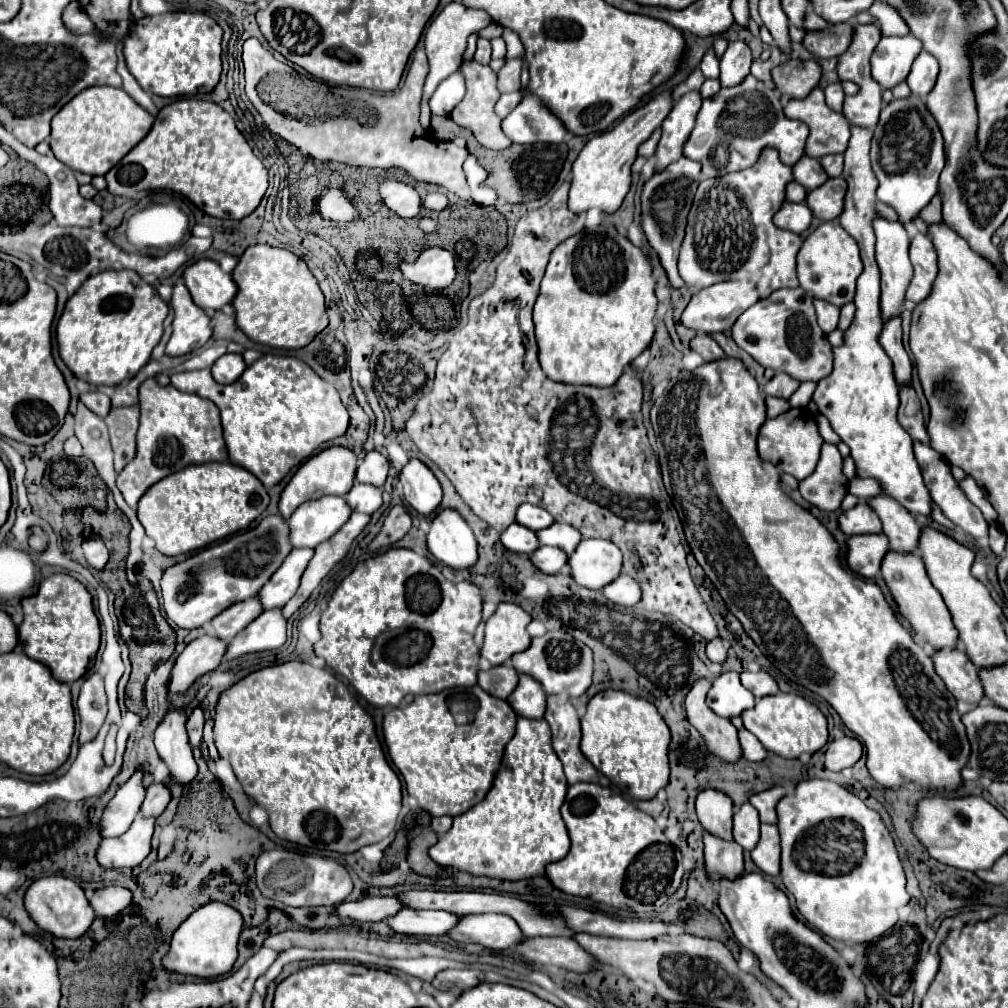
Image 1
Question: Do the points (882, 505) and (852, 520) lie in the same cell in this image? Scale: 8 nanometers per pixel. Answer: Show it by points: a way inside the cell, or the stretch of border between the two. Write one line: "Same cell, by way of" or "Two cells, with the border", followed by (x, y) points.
Two cells, with the border (865, 501), (880, 518), (883, 533)

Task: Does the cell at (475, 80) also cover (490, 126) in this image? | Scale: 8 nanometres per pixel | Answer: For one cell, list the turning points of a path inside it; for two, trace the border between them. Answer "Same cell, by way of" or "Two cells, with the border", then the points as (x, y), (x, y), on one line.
Same cell, by way of (480, 105)

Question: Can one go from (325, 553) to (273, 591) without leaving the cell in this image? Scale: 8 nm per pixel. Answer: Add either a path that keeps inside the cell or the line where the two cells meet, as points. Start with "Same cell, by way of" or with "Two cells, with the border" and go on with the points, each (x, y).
Two cells, with the border (281, 609), (296, 595), (300, 587), (302, 574), (314, 555), (314, 549)

